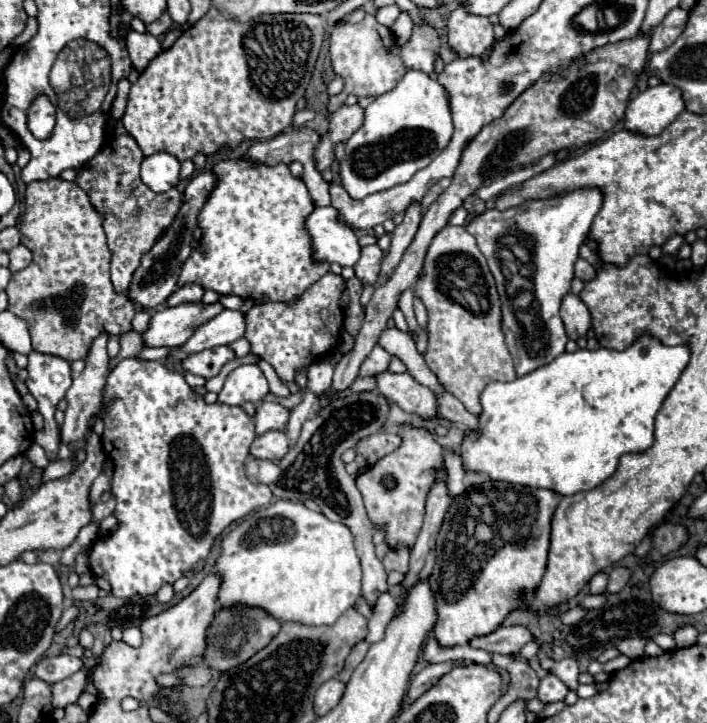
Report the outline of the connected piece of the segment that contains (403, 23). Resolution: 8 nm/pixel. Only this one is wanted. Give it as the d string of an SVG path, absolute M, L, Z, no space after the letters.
M400 15L398 17L398 21L392 25L392 33L396 35L396 43L402 47L402 45L406 45L408 43L408 39L410 39L410 35L412 35L412 21L410 21L410 17L408 15Z

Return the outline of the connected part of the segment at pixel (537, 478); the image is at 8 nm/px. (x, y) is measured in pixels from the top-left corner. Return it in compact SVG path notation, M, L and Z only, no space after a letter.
M640 337L634 345L630 345L624 351L612 351L612 349L598 349L598 351L590 351L590 349L578 349L576 353L562 353L558 359L554 359L552 363L524 375L518 377L514 381L492 381L480 395L480 405L482 405L482 413L478 417L478 429L476 431L466 431L462 445L460 445L460 457L462 457L462 465L464 471L470 473L484 473L488 475L492 481L508 481L508 483L520 483L526 487L544 487L550 491L556 491L560 495L574 495L578 491L590 491L594 487L598 487L600 483L604 483L618 467L618 459L624 453L640 453L646 451L652 443L654 443L654 417L658 413L658 409L662 407L666 395L672 391L672 387L676 385L680 373L684 371L684 367L688 365L690 353L686 345L678 345L678 347L666 347L662 345L658 339L654 337Z

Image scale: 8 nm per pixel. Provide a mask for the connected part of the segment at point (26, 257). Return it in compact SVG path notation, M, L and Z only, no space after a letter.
M16 245L12 251L8 251L8 255L10 255L10 265L8 265L8 269L10 269L12 273L24 269L24 267L30 265L30 261L32 261L32 253L30 253L28 247L24 247L24 245Z

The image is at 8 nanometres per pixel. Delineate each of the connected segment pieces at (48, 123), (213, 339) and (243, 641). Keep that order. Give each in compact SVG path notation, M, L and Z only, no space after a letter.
M48 97L34 99L30 111L28 111L28 127L34 137L46 139L54 129L54 105Z
M226 309L220 315L216 315L214 319L210 319L208 323L200 325L194 331L194 335L170 355L170 359L180 361L186 355L192 355L202 349L234 343L236 339L244 337L244 331L246 331L246 315L238 309L234 309L234 311Z
M218 609L216 617L208 629L208 647L204 653L204 663L216 671L228 671L234 665L250 659L254 653L264 649L280 631L280 623L264 613L262 609Z

